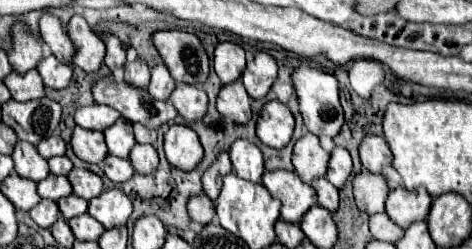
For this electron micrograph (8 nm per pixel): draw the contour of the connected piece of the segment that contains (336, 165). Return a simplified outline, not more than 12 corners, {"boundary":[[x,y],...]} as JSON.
{"boundary":[[345,148],[331,152],[327,180],[343,188],[351,178],[353,162]]}

